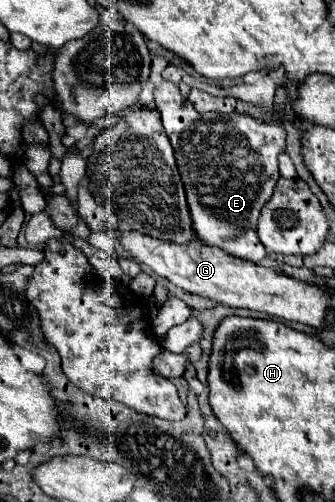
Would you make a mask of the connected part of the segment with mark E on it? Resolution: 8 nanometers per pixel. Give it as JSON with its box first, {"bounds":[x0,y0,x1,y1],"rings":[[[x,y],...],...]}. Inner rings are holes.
{"bounds":[154,80,286,262],"rings":[[[162,80],[154,88],[164,130],[174,146],[178,170],[186,188],[194,230],[206,246],[218,246],[238,258],[260,262],[268,256],[258,240],[256,222],[278,182],[278,154],[284,152],[286,132],[248,114],[200,114],[182,98],[176,84]]]}

